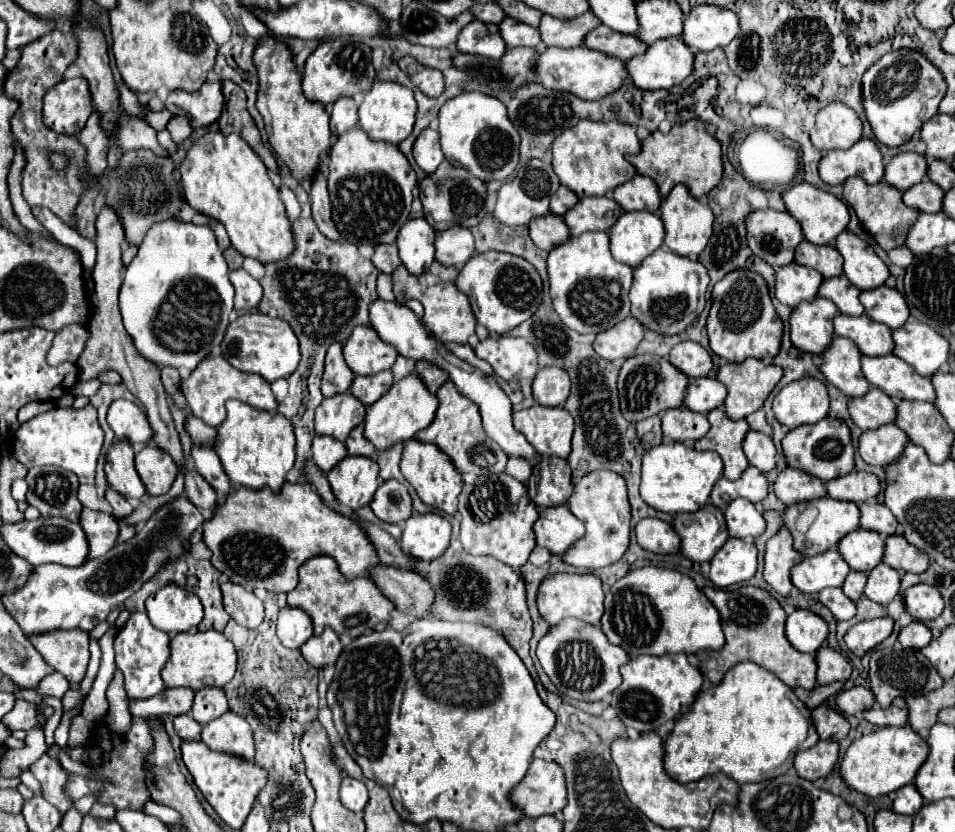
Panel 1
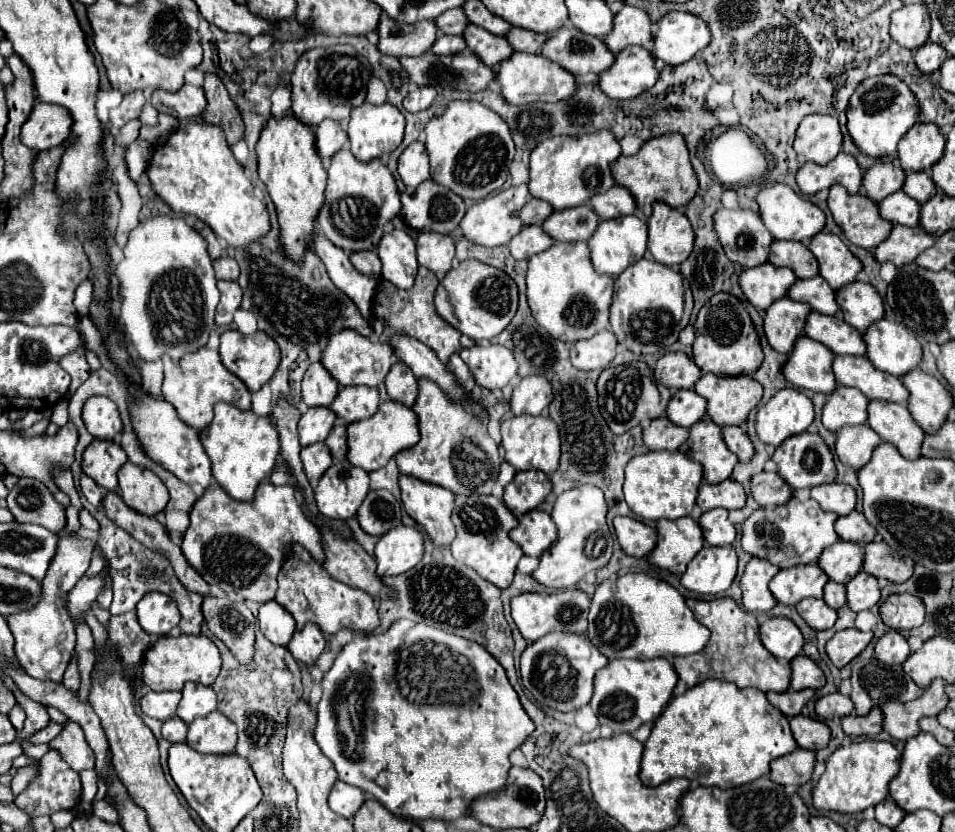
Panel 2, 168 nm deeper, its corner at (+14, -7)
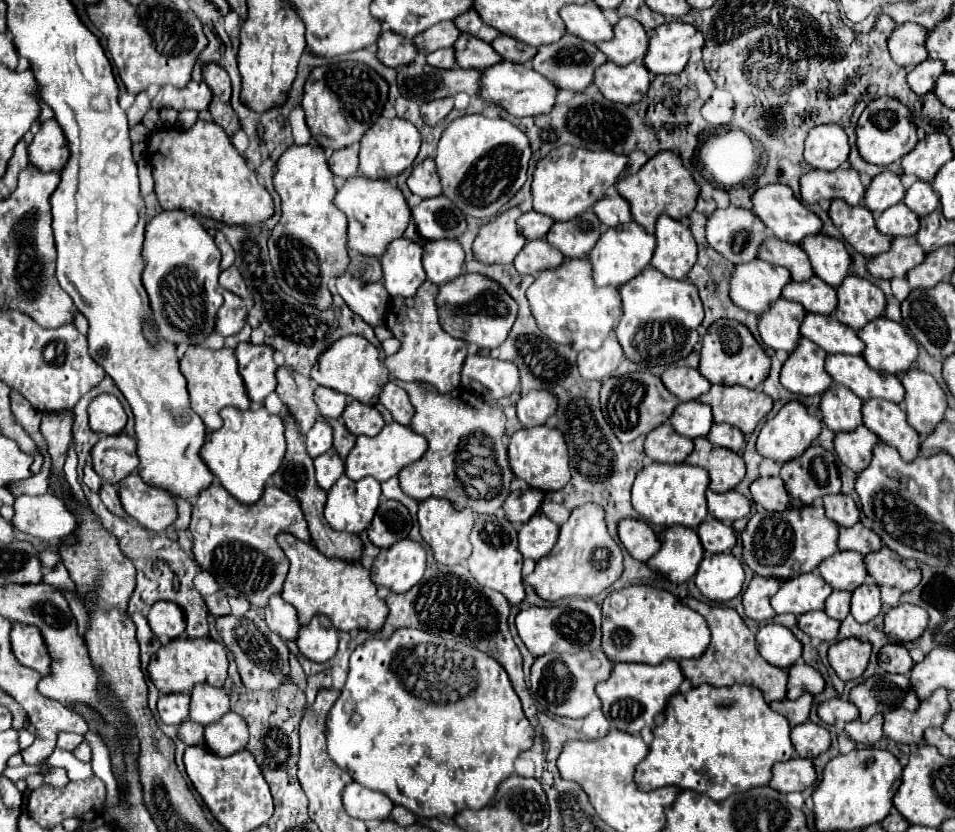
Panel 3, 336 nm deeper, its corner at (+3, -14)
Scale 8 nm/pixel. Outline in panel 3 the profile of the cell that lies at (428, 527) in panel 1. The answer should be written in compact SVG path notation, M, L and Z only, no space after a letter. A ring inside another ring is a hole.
M411 538L383 548L373 562L371 580L397 594L413 588L425 572L425 548Z

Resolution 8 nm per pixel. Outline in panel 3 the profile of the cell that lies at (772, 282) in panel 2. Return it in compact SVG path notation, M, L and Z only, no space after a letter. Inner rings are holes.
M763 260L739 264L731 276L731 300L755 314L765 312L773 300L781 298L785 284L791 282L789 270Z

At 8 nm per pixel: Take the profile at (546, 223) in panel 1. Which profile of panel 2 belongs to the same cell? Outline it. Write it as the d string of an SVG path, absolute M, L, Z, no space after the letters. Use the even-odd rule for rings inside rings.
M540 225L522 227L522 231L508 243L508 249L516 261L542 253L548 247L552 247L552 241L550 241L550 237L546 237L546 233L542 233Z

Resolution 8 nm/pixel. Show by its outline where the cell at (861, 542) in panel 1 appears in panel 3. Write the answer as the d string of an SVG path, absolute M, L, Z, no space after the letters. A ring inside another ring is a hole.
M835 552L819 564L819 574L835 590L857 590L867 578L865 558L859 552Z

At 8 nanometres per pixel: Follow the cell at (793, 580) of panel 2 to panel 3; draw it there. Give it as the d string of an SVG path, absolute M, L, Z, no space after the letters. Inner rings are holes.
M817 572L801 574L797 578L781 582L779 592L771 598L771 606L777 614L793 612L801 616L811 610L823 610L825 600L831 592L833 588Z

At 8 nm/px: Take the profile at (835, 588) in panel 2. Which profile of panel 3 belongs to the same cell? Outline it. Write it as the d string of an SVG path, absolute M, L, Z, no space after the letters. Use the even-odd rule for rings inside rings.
M835 590L835 592L831 592L831 596L825 604L825 612L835 620L845 620L849 614L849 600L851 600L851 592Z

